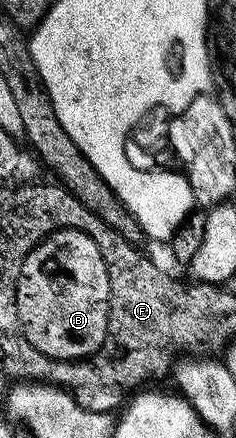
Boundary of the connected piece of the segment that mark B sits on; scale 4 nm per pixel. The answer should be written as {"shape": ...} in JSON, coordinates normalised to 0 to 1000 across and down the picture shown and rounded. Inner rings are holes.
{"shape":[[[254,521],[186,541],[97,594],[68,648],[68,705],[85,753],[153,804],[220,822],[360,822],[441,788],[470,712],[462,621],[445,589],[398,543],[322,521]]]}

